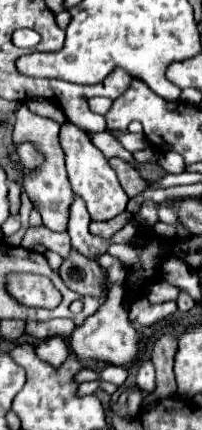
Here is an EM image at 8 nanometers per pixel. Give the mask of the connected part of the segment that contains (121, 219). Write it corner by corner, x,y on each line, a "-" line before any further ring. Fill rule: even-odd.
126,210
124,213
121,213
109,221
92,221
92,223
90,223
90,231
92,231
92,235
96,235
96,237
100,237
100,239
110,239
118,230
126,225
126,223
131,221
132,218
133,215

